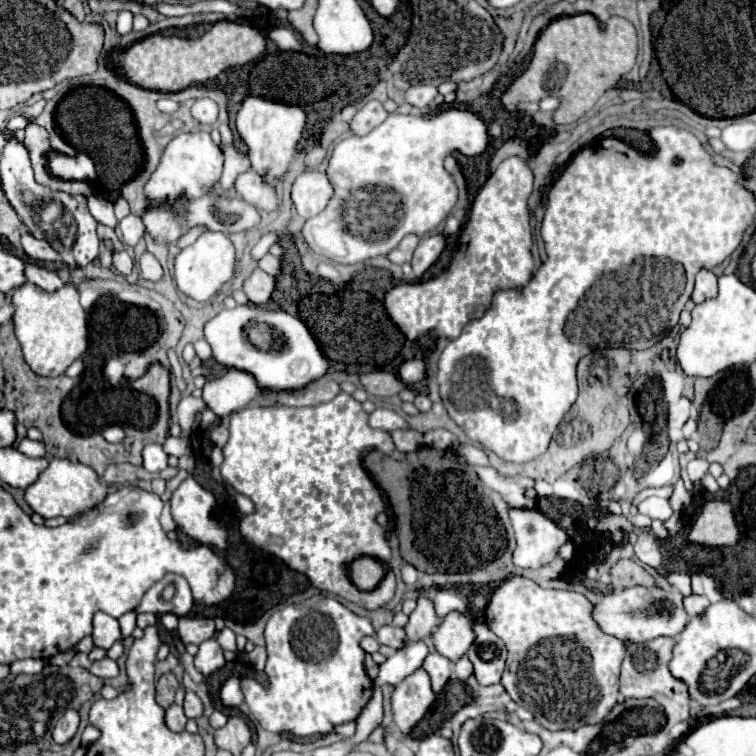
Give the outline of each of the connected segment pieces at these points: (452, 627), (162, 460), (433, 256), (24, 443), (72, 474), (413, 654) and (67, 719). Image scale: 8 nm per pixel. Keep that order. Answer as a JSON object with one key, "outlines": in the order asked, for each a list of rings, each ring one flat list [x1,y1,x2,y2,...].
{"outlines":[[[460,611,448,613,438,629,432,633,436,651,450,661,458,661,474,643,474,637,476,635,472,631,472,619]],[[146,445,142,449,142,467,148,471,148,473,158,473,162,469,168,467,168,455,162,451,162,445]],[[442,233,428,235,420,241,418,249,414,251,414,259,412,259,412,269,416,277,422,277,436,263,440,253,444,251,444,245,446,245,446,239]],[[22,439,18,445,18,451,28,455,28,457,44,457,44,443,42,441,32,441,32,439]],[[52,459,48,469,40,473,36,483,32,483,24,491,24,499,32,507,34,513,38,513,46,519,60,517,60,515,74,517,74,515,80,515,80,513,96,507,98,503,102,503,110,491,112,491,112,487,102,485,96,471,90,469,88,465,82,465,82,463,70,461,70,459]],[[424,641,406,643,402,649,398,649,392,657,388,657,380,665,380,673,376,677,378,685,398,685,404,677,414,673,418,667,422,667,424,659,428,655,428,647]],[[68,709,62,719,56,723,54,731,52,731,52,737,56,743,68,743,74,735,76,735,76,729,78,729,78,711,76,709]]]}

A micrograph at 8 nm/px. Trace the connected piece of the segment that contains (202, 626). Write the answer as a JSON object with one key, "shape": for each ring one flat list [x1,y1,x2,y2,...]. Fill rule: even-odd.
{"shape":[[182,617,180,625,178,625,178,635,184,641,184,645,188,645,188,643,200,645,202,641,206,641,206,639,216,635,216,627,214,627,212,619]]}

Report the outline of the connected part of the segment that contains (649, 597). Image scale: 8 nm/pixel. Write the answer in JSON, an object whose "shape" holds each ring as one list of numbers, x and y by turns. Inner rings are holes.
{"shape":[[640,585,604,595,602,601,594,605,592,617,604,633,630,643,644,643,656,637,676,637,688,623,688,615,682,607,682,595,678,591]]}

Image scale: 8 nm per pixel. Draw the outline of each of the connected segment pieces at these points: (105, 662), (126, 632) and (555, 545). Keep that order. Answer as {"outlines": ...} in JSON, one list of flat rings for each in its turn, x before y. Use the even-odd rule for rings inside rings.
{"outlines":[[[104,657,104,659,100,659,100,661,94,661,94,663,92,663,90,673,92,673,92,675,96,675,96,677,100,677,100,679,112,679,112,677,116,677,116,675,118,675,118,665,116,665,116,661,114,661,114,659]],[[126,613,126,615,122,615,118,621,120,621,122,637,130,637,132,631,136,629,136,613]],[[508,507,508,517,516,533,514,565,538,569,558,557,558,551,568,543,568,533,548,519,538,507]]]}

